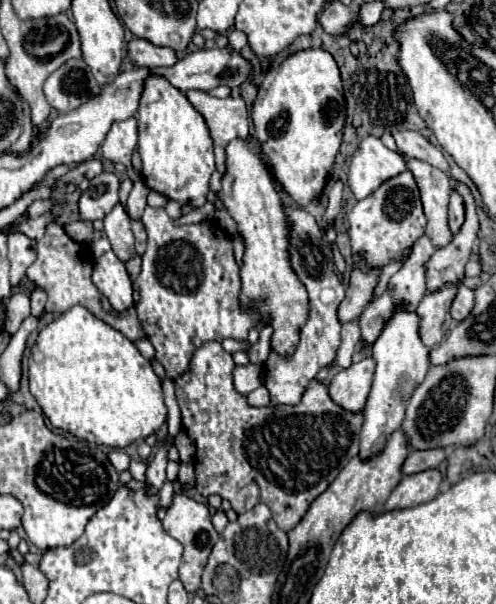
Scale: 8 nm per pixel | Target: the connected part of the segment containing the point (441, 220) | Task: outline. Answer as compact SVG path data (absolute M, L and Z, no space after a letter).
M410 159L406 165L412 171L420 189L424 215L428 219L426 235L432 239L432 243L436 243L436 247L444 247L452 239L452 233L448 229L448 213L446 213L448 197L452 193L450 177L444 171L432 167L430 163L418 159Z

